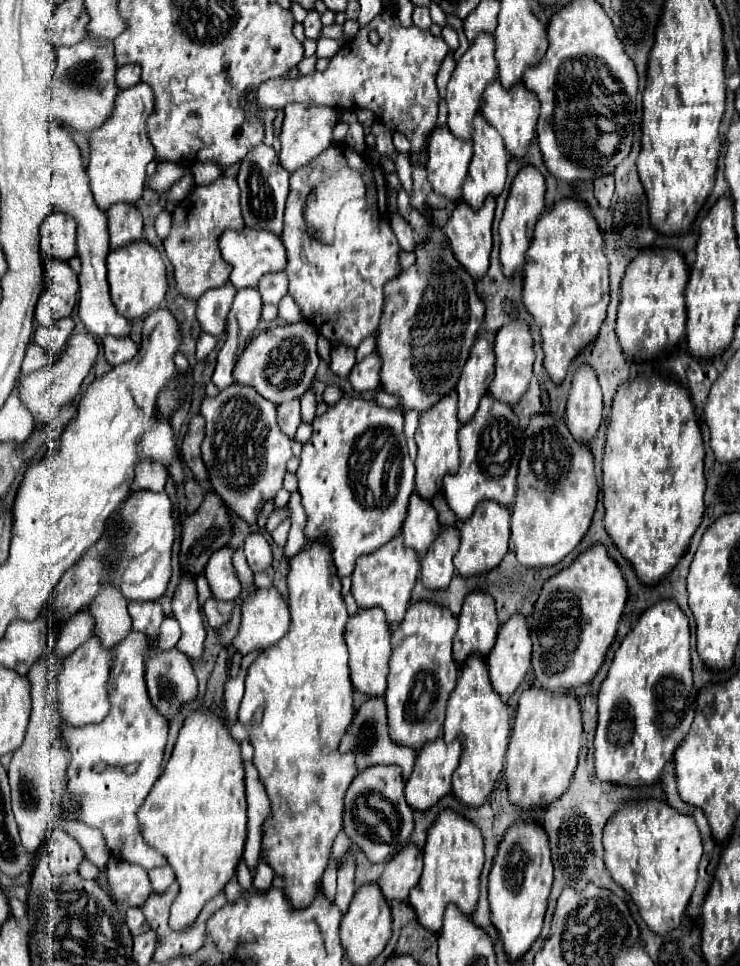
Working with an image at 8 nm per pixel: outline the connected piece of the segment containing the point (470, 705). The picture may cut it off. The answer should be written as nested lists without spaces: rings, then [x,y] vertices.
[[[472,655],[464,661],[460,669],[456,689],[450,693],[446,705],[444,721],[444,739],[448,743],[458,739],[462,745],[460,765],[458,771],[454,771],[452,775],[452,791],[464,805],[478,807],[488,799],[496,779],[504,769],[508,737],[510,737],[508,707],[502,703],[500,695],[490,687],[490,677],[484,659]]]

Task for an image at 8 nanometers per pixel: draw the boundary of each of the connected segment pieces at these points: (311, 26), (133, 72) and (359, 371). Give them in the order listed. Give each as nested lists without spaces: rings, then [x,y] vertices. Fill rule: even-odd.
[[[308,11],[308,15],[306,15],[306,19],[304,19],[304,31],[306,31],[306,37],[308,39],[318,39],[318,31],[320,31],[320,27],[322,27],[322,23],[320,23],[320,15],[318,15],[318,11]]]
[[[138,65],[118,67],[116,85],[118,85],[120,89],[130,89],[130,87],[134,87],[138,81],[140,81],[140,67],[138,67]]]
[[[374,351],[362,363],[356,363],[350,373],[350,383],[356,391],[372,391],[380,385],[380,355]]]

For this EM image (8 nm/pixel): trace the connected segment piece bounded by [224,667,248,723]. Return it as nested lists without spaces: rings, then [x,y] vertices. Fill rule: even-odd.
[[[240,667],[238,677],[234,679],[228,679],[226,683],[226,691],[224,691],[224,709],[226,709],[226,721],[232,723],[236,721],[236,711],[238,711],[238,705],[242,701],[242,695],[244,695],[244,679],[246,679],[247,669]]]

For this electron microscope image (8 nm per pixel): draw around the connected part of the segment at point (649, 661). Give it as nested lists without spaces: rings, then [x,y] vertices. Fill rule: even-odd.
[[[662,599],[642,613],[620,643],[598,693],[596,775],[618,785],[652,785],[688,735],[694,719],[690,627],[674,599]]]

